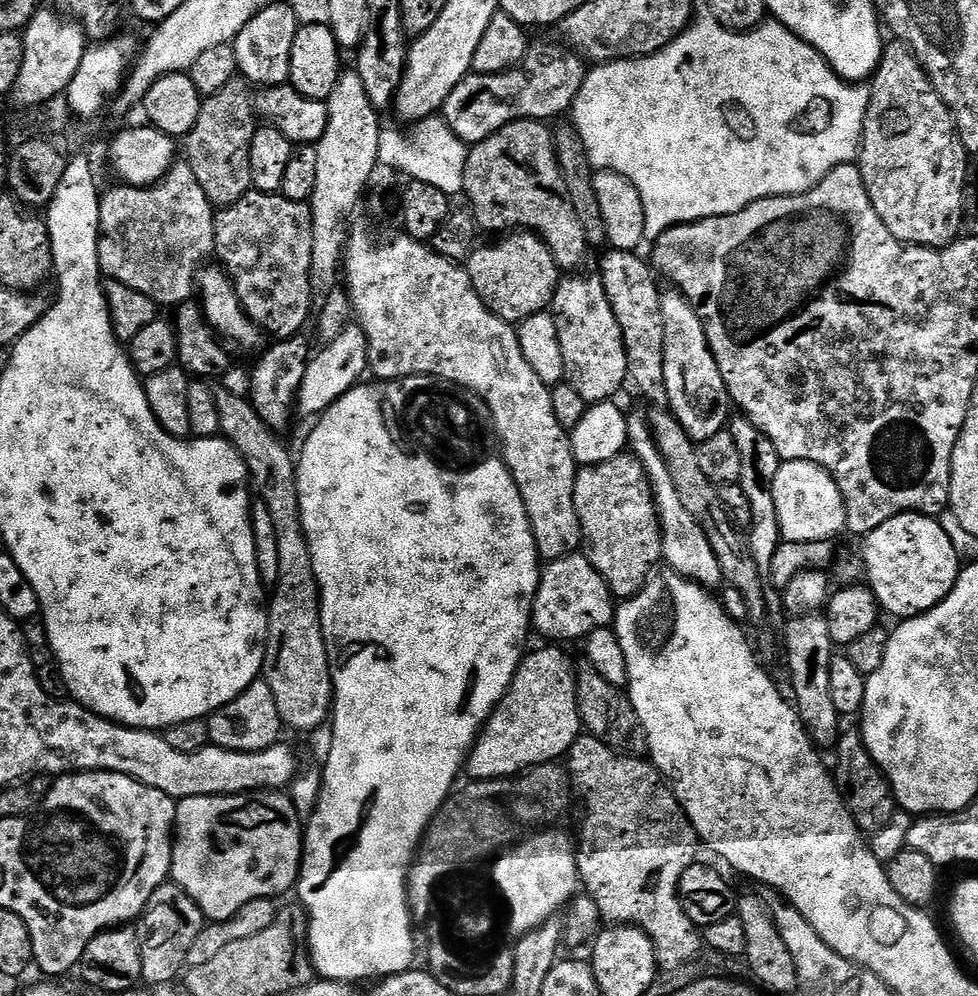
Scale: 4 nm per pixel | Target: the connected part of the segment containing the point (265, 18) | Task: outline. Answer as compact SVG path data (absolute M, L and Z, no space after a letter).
M273 2L258 14L254 14L254 18L250 18L246 26L242 26L242 30L236 35L234 41L240 67L239 75L247 80L249 85L260 88L287 85L291 78L291 50L300 27L301 24L288 2L282 2L282 4Z

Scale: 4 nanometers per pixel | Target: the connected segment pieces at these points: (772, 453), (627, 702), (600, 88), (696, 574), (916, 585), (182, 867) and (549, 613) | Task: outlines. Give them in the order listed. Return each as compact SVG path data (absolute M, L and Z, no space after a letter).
M743 414L733 415L730 420L730 431L735 445L738 446L739 460L742 462L742 474L739 484L750 502L752 525L746 530L748 549L754 558L754 566L758 566L761 577L768 578L772 574L774 554L778 554L778 546L782 543L780 527L778 526L778 506L774 506L774 478L778 478L778 470L782 461L778 450L774 450L774 442L770 442L770 438L766 434L762 434L762 430L758 430L758 426L754 426L754 422L750 422L747 416Z
M584 666L576 674L576 693L580 723L587 735L596 736L608 748L626 756L640 758L647 753L648 739L644 727L625 689L610 686L610 682L606 682L602 674L598 674L598 670Z
M700 10L697 16L695 13L691 17L688 27L679 36L675 36L662 50L658 50L649 56L636 56L632 60L611 60L608 64L596 64L593 69L593 72L591 69L585 75L584 81L582 82L582 90L578 90L578 98L572 106L570 120L571 123L575 124L578 134L582 138L582 142L586 146L586 154L590 158L593 169L611 170L622 174L622 178L626 178L638 190L638 194L642 198L644 213L646 214L644 239L648 242L654 242L666 229L672 228L676 224L692 224L696 220L705 220L706 218L714 218L715 216L729 216L738 210L742 210L747 204L753 204L756 200L764 200L767 196L797 196L799 192L808 192L818 182L822 182L822 178L826 178L826 174L830 174L830 170L834 170L840 164L851 164L860 155L860 139L864 133L864 119L866 118L868 103L872 97L871 87L864 82L849 82L844 80L822 58L822 54L818 54L818 50L814 50L814 46L810 46L805 40L799 40L785 24L779 22L765 22L760 27L753 28L751 32L732 32L729 28L723 28L714 18L714 14L710 14L707 10Z
M643 415L628 416L628 443L631 455L636 456L638 462L642 462L652 487L652 501L656 504L656 513L660 516L663 563L679 576L684 576L706 589L716 590L716 587L719 589L724 584L724 575L718 566L718 558L714 558L714 550L710 550L710 542L707 541L702 526L698 526L698 522L690 518L686 506L682 506L678 490L674 490L674 478L670 478L670 470L666 470L666 462L654 442L654 434Z
M903 512L863 537L863 575L872 589L881 613L897 616L897 621L920 616L938 606L954 590L962 561L952 536L935 516Z
M283 791L243 792L237 796L191 796L177 803L174 839L172 841L172 871L170 876L179 888L186 890L186 894L190 894L190 898L194 898L194 902L204 911L205 917L209 921L225 920L234 914L238 914L238 910L242 910L242 906L246 906L246 902L276 898L279 897L279 892L284 892L287 888L291 889L300 875L301 859L302 818L294 810L291 795L285 794Z
M573 554L566 558L549 560L543 565L532 607L532 628L540 631L548 642L580 642L594 630L613 627L617 607L610 586L602 578L602 574L594 570L588 557Z

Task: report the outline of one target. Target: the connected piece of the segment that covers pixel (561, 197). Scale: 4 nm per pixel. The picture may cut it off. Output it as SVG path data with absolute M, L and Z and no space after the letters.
M515 120L506 126L502 126L502 130L498 130L490 138L486 138L481 144L475 145L468 153L468 161L466 162L466 178L464 179L463 195L468 196L470 211L472 217L476 220L477 229L488 232L496 232L495 234L504 234L509 230L527 230L541 236L548 244L550 254L554 254L554 262L559 266L561 273L572 274L577 271L576 268L590 253L590 245L586 238L586 233L582 230L582 225L578 222L578 214L574 214L574 205L570 203L570 194L566 194L566 182L562 182L562 170L558 166L558 158L554 150L554 142L552 141L552 128L547 123L539 120Z

